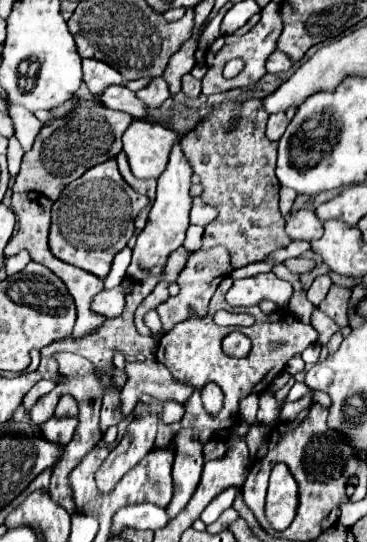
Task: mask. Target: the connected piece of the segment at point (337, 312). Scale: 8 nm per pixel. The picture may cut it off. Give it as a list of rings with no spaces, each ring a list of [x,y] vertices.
[[[333,284],[327,298],[319,304],[319,310],[325,312],[329,318],[333,318],[339,326],[347,326],[347,318],[345,318],[345,308],[349,304],[351,298],[351,290],[345,286],[337,286]]]

